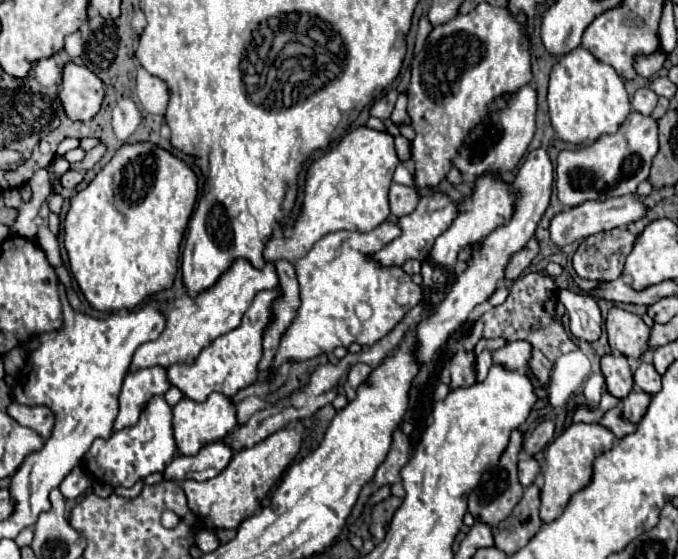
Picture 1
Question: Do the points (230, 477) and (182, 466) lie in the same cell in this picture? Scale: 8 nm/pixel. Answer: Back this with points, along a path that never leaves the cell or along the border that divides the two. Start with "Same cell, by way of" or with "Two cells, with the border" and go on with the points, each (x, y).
Two cells, with the border (181, 482), (185, 480), (206, 481), (206, 479), (216, 477), (230, 464), (235, 452)

